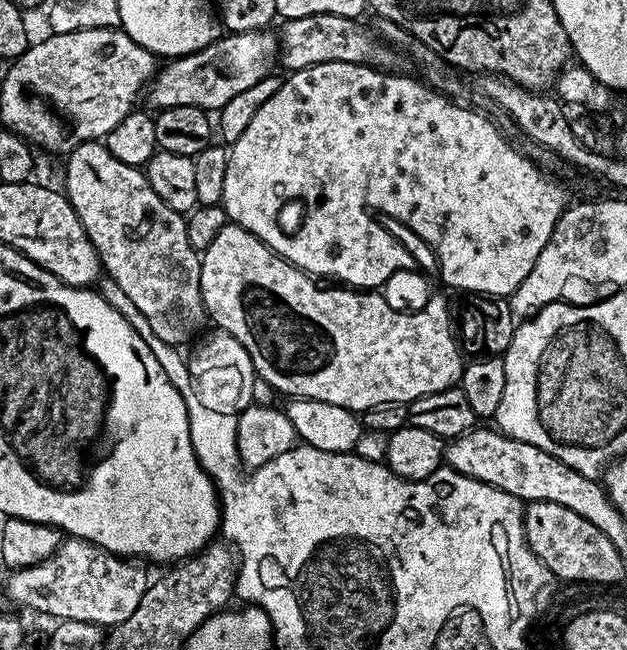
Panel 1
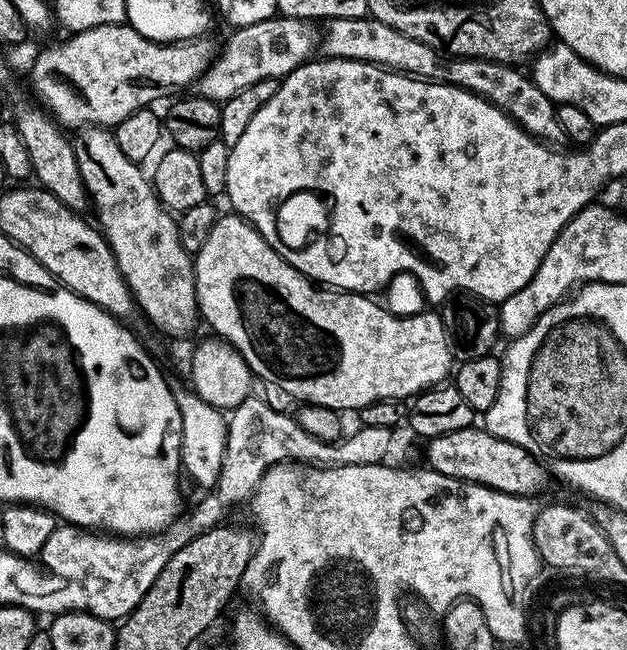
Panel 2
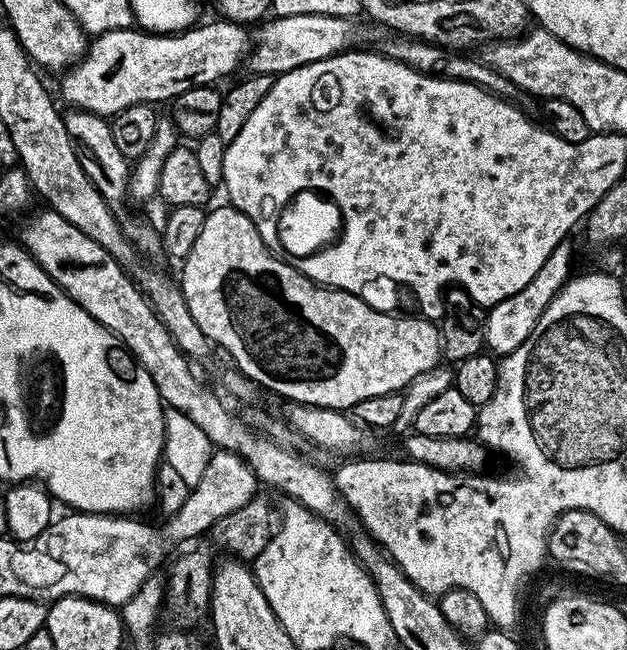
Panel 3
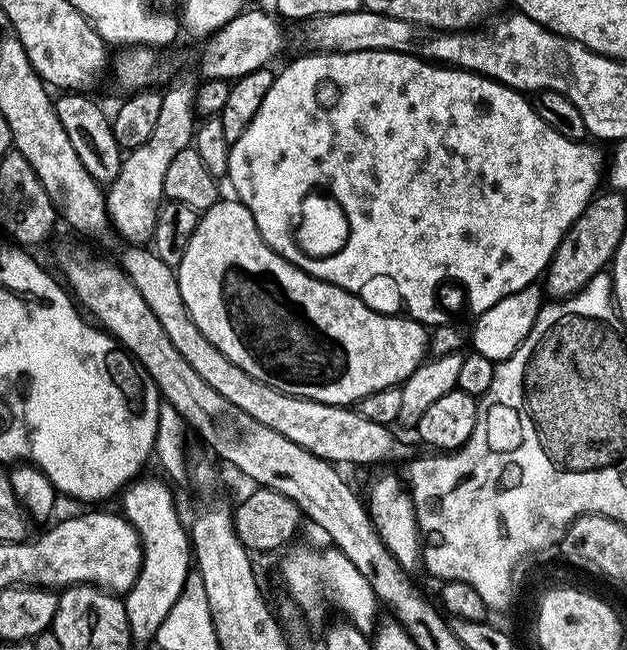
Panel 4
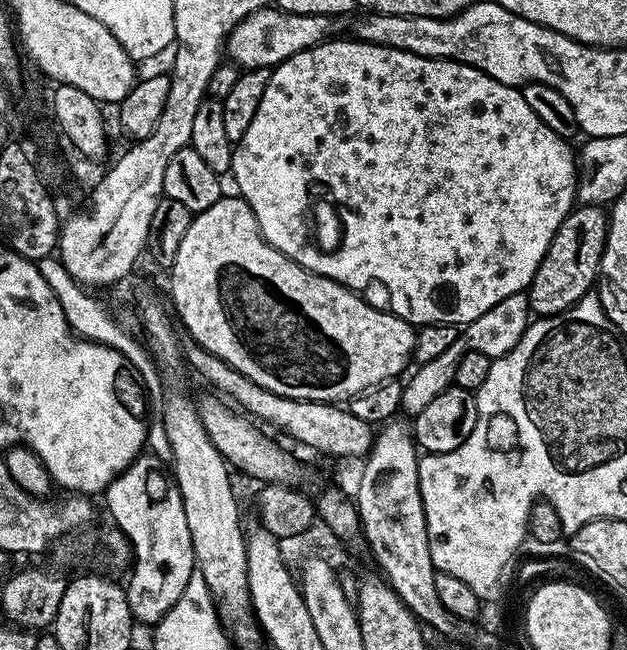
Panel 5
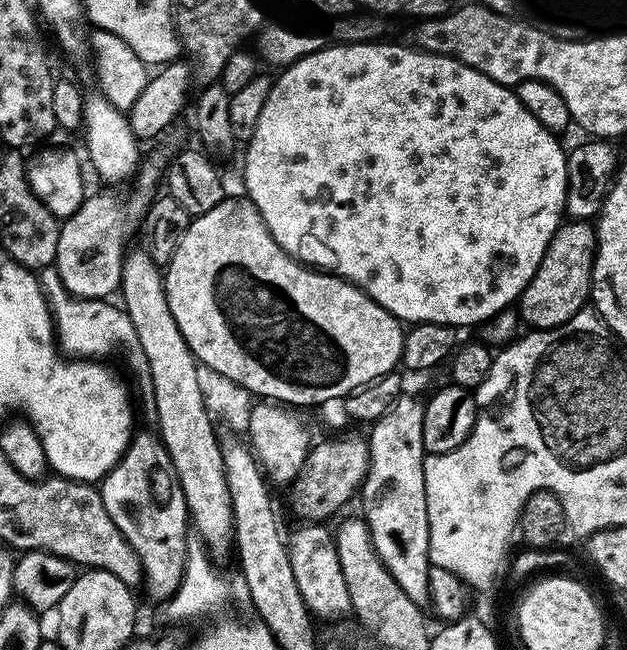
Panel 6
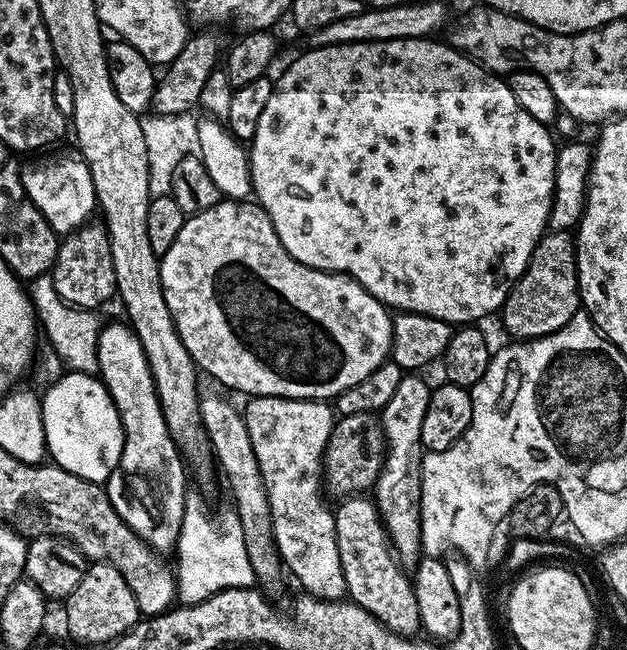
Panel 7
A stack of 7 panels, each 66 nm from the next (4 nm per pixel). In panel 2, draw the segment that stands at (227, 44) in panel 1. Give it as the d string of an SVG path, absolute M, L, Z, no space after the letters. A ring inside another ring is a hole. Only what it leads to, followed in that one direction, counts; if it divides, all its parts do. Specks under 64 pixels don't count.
M274 15L268 20L254 22L254 26L237 28L231 34L228 45L224 49L215 53L214 59L208 65L208 69L200 75L194 88L199 95L204 96L209 102L223 102L234 98L246 86L254 86L263 80L275 80L277 82L284 79L298 67L299 64L307 64L314 52L314 32L312 36L313 25L311 23L295 20L292 16Z

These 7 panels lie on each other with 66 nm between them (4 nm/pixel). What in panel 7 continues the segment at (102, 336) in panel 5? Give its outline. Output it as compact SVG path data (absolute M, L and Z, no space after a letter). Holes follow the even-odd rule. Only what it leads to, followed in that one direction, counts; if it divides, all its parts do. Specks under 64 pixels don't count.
M51 275L34 277L30 281L30 299L32 310L36 314L39 327L46 338L46 344L51 347L63 367L69 372L99 373L98 338L102 327L100 312L90 308L75 308L67 304L58 294Z

